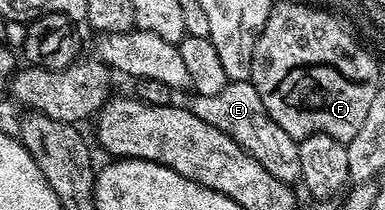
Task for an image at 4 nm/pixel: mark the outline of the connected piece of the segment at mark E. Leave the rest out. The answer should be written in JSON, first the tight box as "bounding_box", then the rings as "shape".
{"bounding_box":[190,81,300,184],"shape":[[[228,81],[226,88],[222,88],[222,92],[218,92],[214,96],[196,94],[193,99],[193,102],[190,102],[190,109],[194,112],[194,116],[198,116],[198,120],[206,120],[206,124],[214,124],[214,128],[218,128],[218,132],[226,132],[226,136],[230,136],[230,140],[234,140],[250,156],[254,156],[258,160],[258,164],[262,164],[262,168],[266,168],[266,172],[270,172],[270,176],[289,184],[300,182],[300,161],[298,160],[300,148],[297,139],[291,138],[286,132],[282,132],[282,128],[278,128],[278,124],[274,124],[270,112],[266,112],[266,104],[262,104],[262,96],[258,96],[256,85],[252,81]]]}

